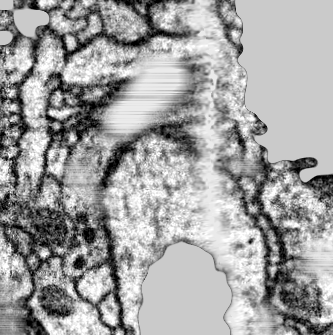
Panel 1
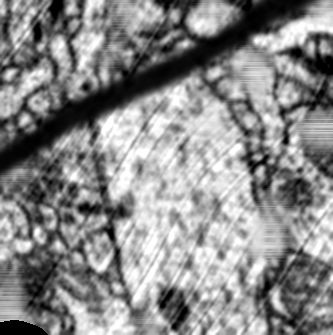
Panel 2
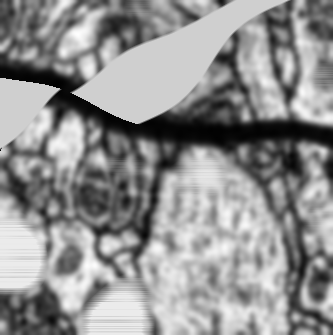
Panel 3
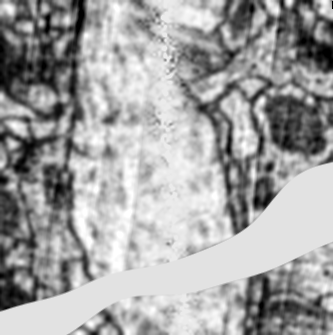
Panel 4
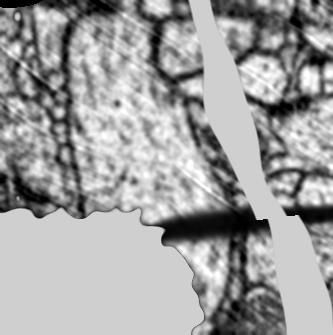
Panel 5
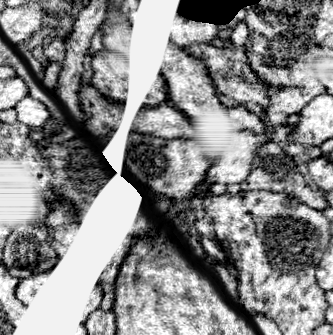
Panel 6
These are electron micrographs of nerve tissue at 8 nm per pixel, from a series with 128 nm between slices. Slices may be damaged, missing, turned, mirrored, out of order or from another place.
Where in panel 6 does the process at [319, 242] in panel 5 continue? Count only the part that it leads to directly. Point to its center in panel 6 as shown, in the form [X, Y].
[274, 242]

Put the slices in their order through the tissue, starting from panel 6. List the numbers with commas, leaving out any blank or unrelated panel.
6, 3, 1, 2, 4, 5

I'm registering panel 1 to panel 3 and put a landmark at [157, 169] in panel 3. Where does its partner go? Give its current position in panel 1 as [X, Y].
[124, 202]

